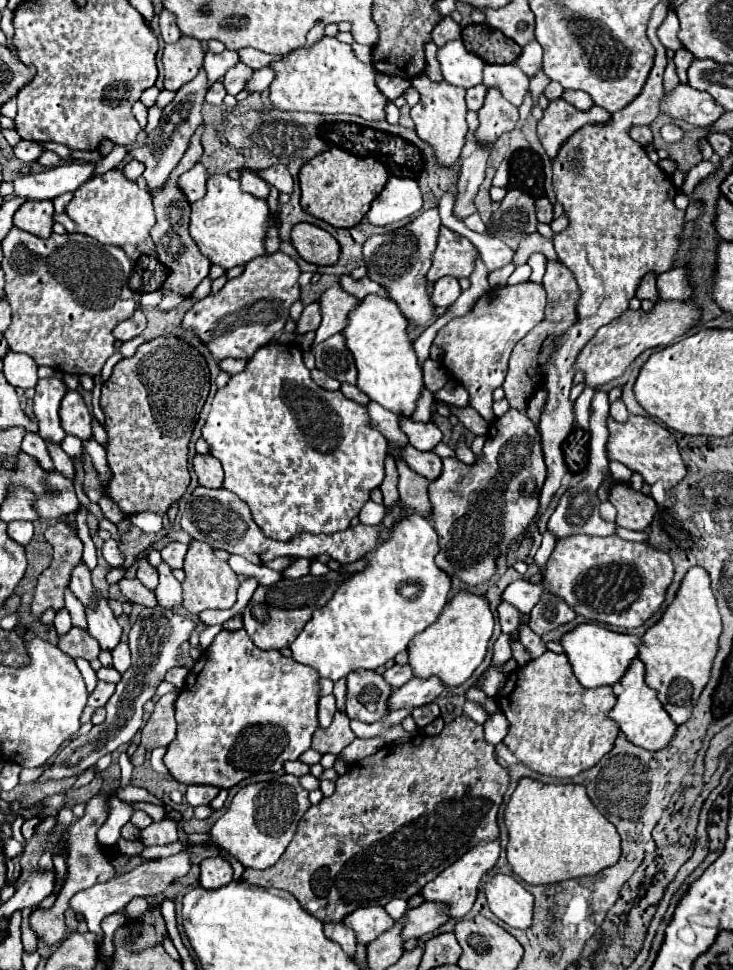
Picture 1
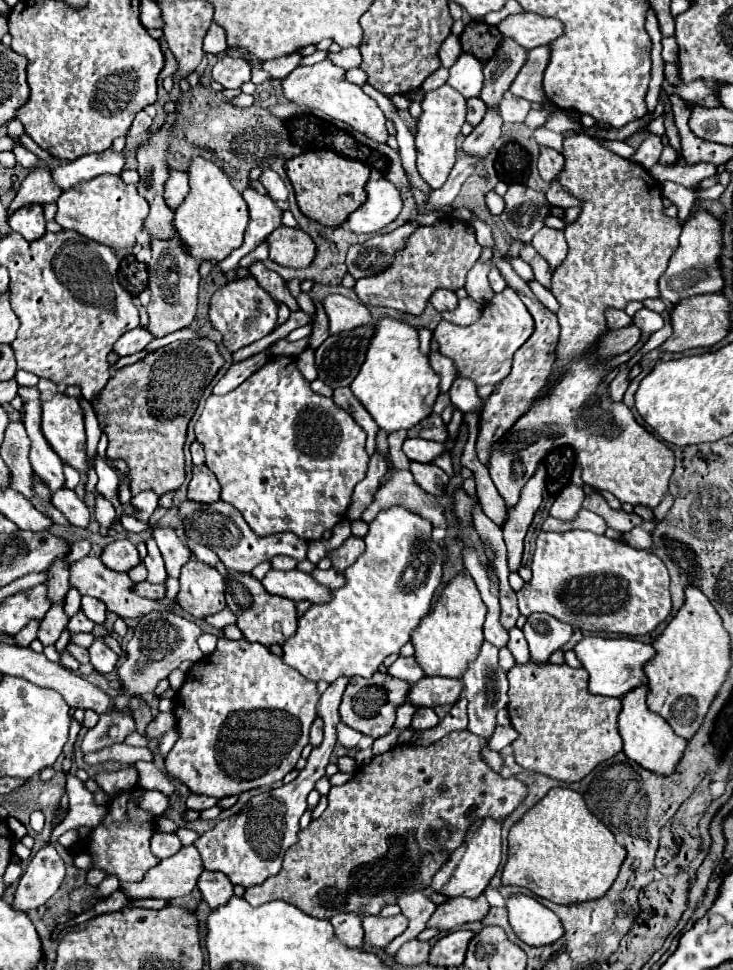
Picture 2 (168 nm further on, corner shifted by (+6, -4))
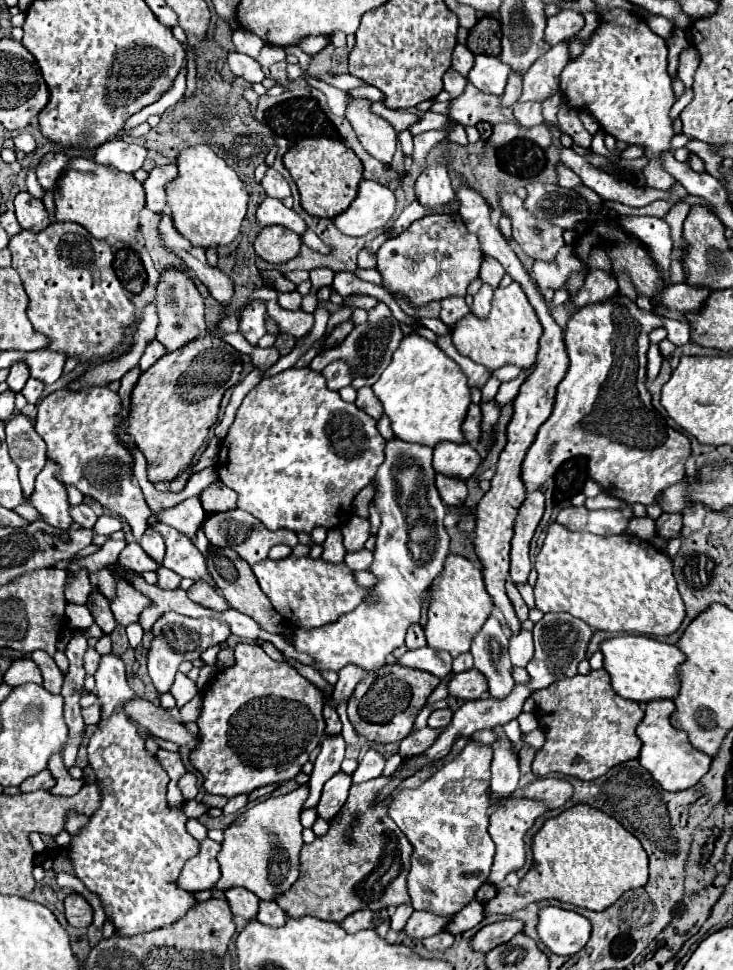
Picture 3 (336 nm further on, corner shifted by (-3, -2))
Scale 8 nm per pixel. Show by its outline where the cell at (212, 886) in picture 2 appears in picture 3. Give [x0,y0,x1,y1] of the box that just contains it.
[224,887,258,919]

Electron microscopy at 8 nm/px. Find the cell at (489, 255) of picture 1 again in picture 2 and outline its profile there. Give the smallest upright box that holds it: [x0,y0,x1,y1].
[465,261,495,305]

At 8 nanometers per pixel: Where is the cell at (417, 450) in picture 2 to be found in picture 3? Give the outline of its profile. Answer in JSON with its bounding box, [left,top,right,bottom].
[432,441,480,479]

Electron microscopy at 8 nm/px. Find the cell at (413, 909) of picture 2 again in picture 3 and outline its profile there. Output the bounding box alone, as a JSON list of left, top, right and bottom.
[388,741,494,915]

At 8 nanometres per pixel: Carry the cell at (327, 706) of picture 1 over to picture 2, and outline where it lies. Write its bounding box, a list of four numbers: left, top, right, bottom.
[309,717,323,747]

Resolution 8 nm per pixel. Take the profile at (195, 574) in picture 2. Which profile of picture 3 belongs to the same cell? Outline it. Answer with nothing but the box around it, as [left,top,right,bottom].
[188,579,228,611]

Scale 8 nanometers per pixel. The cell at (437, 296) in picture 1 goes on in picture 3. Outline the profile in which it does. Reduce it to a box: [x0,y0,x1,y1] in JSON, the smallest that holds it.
[440,297,470,327]

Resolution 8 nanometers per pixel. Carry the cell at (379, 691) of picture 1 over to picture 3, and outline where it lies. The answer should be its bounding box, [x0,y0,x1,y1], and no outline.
[348,663,440,741]

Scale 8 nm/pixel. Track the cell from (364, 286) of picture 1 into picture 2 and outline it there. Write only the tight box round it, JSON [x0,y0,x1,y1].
[355,215,481,315]

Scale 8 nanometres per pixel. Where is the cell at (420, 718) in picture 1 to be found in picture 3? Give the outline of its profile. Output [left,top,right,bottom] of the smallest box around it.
[428,709,452,729]

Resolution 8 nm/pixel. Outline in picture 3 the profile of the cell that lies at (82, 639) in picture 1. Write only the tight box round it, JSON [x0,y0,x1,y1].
[84,647,100,675]

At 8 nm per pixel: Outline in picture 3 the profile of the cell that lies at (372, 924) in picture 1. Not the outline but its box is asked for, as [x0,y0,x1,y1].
[402,911,450,939]

